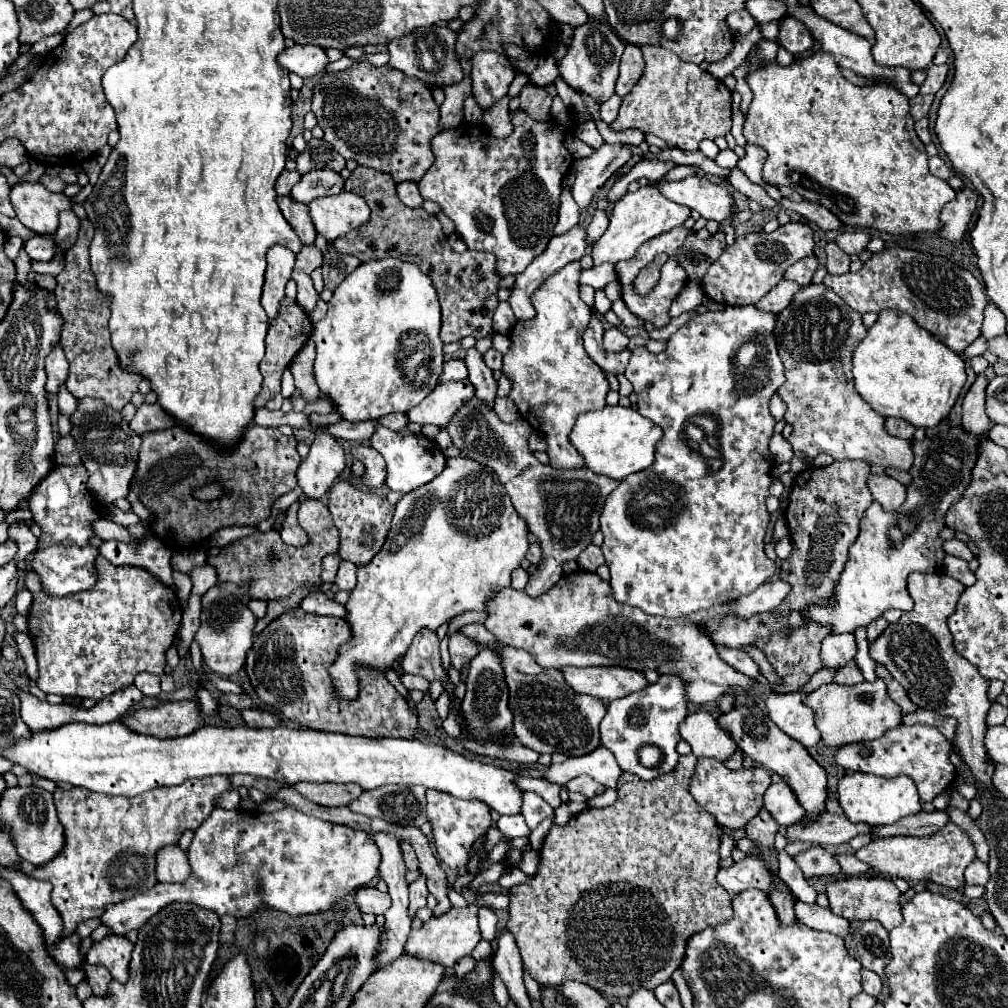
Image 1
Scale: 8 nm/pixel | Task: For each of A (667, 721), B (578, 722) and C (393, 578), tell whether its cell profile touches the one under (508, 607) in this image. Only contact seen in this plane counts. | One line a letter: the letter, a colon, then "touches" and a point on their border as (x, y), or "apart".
A: touches (683, 684)
B: touches (526, 651)
C: touches (493, 593)

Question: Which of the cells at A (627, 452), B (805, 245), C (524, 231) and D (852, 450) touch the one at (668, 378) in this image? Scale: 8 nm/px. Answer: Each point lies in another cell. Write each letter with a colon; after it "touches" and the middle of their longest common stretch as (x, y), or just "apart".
A: touches (656, 444)
B: touches (740, 304)
C: apart
D: touches (779, 353)

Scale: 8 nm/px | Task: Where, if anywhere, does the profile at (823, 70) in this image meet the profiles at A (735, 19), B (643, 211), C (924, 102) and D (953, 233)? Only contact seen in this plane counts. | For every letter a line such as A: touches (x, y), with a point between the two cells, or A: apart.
A: apart
B: apart
C: touches (909, 111)
D: touches (940, 211)

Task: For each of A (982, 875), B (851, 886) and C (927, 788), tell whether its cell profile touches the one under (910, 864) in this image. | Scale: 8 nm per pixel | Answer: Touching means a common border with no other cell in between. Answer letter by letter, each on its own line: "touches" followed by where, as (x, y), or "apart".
A: touches (965, 869)
B: touches (883, 875)
C: apart

